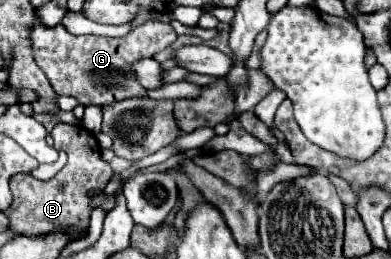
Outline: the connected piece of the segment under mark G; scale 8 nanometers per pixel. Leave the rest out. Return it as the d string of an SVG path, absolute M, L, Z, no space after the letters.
M39 20L31 32L33 56L37 66L49 78L53 90L61 96L73 96L83 106L105 106L123 98L145 96L145 88L129 74L129 66L137 60L151 58L155 52L171 46L177 40L171 24L159 20L147 20L133 28L125 38L101 38L101 36L73 36L63 26L45 28Z

